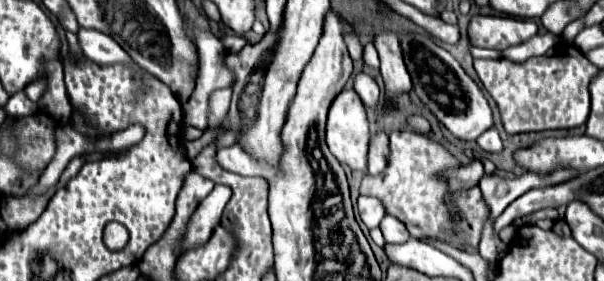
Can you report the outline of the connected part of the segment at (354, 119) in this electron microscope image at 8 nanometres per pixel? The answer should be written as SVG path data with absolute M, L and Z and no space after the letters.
M345 88L331 104L327 118L327 146L331 154L353 170L367 168L367 152L369 152L369 120L365 106L353 88Z

